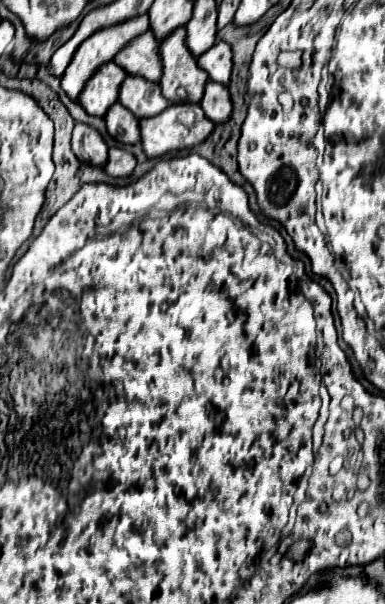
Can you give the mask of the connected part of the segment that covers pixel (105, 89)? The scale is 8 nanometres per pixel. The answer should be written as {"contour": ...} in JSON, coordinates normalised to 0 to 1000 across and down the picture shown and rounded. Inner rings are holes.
{"contour":[[[296,101],[265,108],[234,134],[223,134],[223,147],[213,147],[208,174],[234,187],[234,190],[260,190],[281,184],[281,177],[306,164],[306,144],[322,134],[327,118],[306,111]]]}

